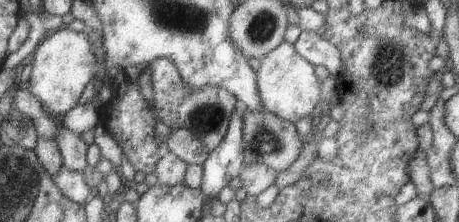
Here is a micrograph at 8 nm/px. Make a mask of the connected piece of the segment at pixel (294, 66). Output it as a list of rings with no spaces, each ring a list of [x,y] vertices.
[[[283,40],[277,47],[266,53],[255,72],[257,91],[265,111],[290,121],[292,124],[301,117],[316,119],[314,109],[320,100],[321,83],[313,74],[314,65],[303,59],[293,44]]]

